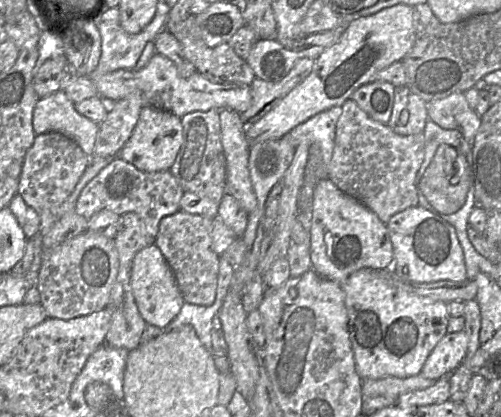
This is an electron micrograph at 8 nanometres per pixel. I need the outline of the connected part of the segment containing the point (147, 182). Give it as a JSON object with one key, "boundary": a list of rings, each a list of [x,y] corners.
{"boundary":[[[116,158],[85,185],[77,199],[75,211],[88,220],[105,209],[119,216],[134,212],[142,219],[147,233],[155,238],[160,220],[179,210],[182,195],[182,188],[169,170],[145,172]]]}

